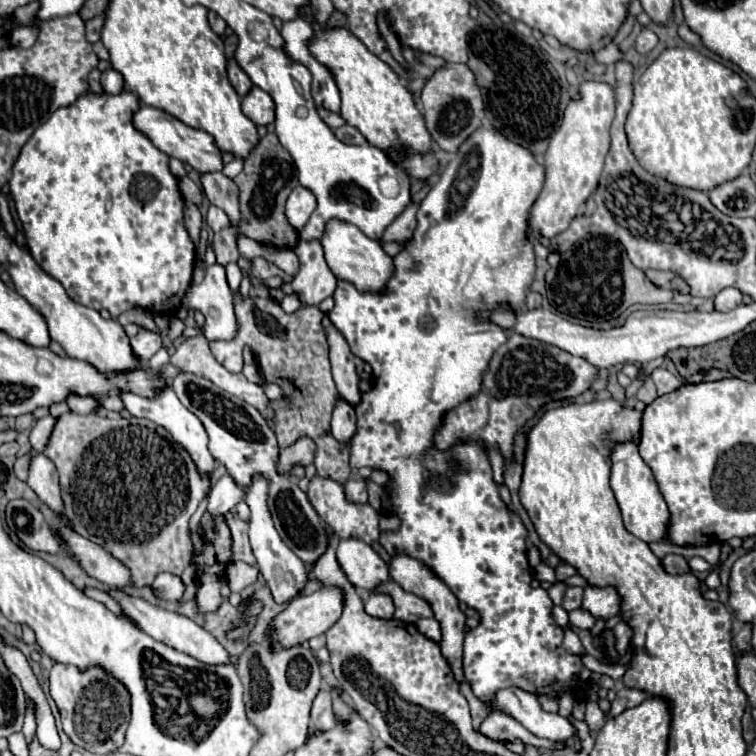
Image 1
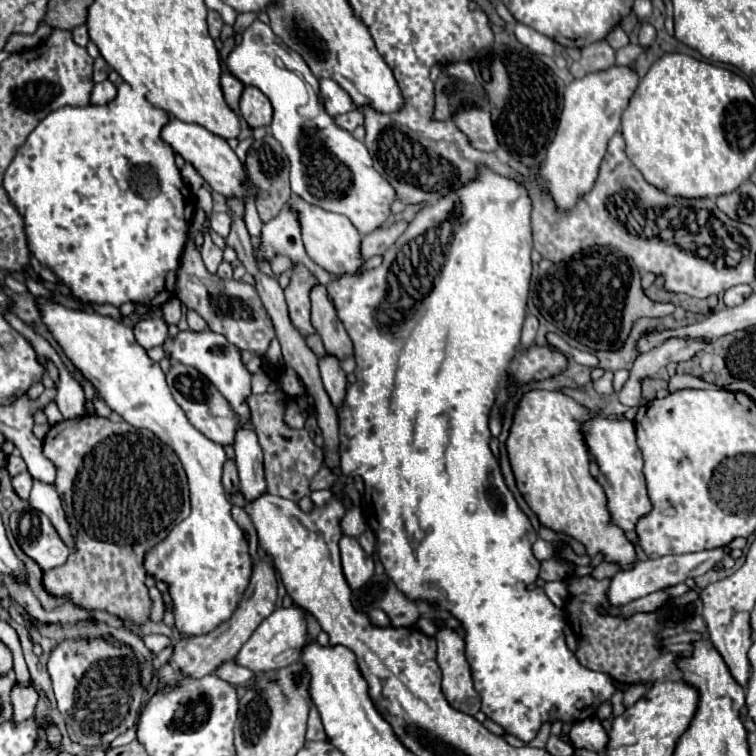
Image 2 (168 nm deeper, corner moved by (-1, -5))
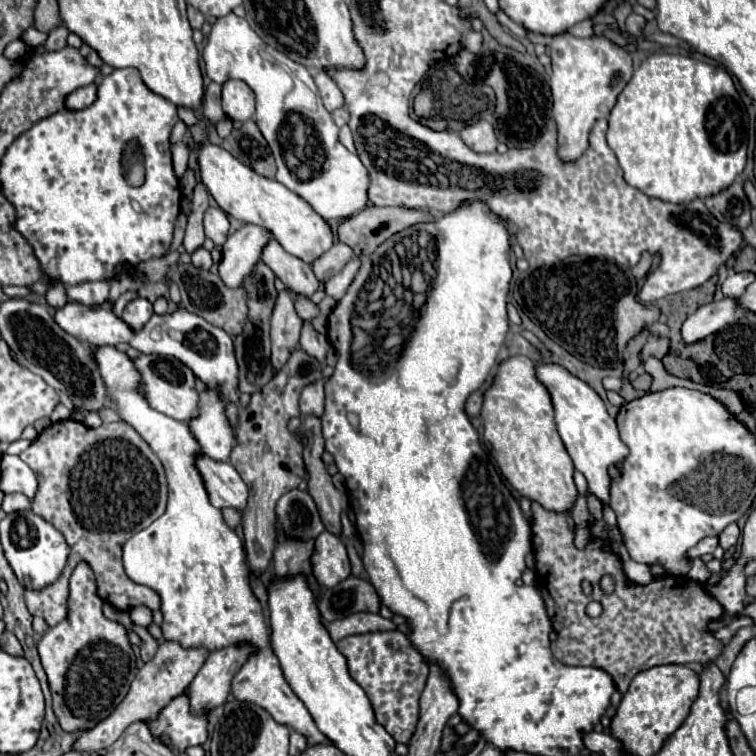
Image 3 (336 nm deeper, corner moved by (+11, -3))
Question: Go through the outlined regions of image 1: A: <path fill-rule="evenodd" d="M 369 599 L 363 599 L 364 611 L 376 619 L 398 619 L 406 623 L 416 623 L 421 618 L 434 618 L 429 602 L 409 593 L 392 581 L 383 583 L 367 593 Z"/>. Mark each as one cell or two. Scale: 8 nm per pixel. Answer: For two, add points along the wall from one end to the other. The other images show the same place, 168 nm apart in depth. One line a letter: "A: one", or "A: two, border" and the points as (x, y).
A: two, border (374, 592), (385, 592), (392, 599), (395, 609), (394, 617)

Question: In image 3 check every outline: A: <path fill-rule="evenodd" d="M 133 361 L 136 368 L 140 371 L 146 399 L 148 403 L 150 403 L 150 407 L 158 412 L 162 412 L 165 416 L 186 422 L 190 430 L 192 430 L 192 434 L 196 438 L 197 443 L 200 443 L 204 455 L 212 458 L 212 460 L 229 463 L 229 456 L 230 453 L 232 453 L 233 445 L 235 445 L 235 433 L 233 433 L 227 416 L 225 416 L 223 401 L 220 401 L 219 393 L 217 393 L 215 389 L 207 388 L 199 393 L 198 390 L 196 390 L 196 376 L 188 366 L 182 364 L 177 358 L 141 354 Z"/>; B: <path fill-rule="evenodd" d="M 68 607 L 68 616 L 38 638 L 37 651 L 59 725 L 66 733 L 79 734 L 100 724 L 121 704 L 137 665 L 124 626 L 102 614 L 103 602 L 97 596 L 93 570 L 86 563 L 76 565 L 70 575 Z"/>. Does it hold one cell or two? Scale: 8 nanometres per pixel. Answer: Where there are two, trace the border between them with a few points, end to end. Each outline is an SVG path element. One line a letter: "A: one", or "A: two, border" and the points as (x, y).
A: two, border (199, 393), (198, 412), (187, 423)
B: one

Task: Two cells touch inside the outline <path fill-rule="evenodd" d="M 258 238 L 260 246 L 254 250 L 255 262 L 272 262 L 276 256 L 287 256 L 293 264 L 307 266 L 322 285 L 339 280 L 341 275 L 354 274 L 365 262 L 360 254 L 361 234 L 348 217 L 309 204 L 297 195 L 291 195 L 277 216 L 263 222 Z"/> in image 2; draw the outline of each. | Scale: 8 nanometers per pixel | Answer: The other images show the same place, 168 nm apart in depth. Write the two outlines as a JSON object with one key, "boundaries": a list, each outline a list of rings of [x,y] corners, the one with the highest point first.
{"boundaries":[[[[291,195],[287,205],[296,214],[297,222],[300,223],[300,233],[306,254],[317,266],[339,275],[354,274],[362,266],[365,259],[362,259],[360,254],[361,234],[354,228],[348,217],[309,204],[297,195]]],[[[289,205],[280,210],[277,216],[263,222],[260,237],[260,246],[254,250],[255,262],[272,262],[276,256],[287,256],[293,264],[303,264],[316,276],[318,283],[328,285],[334,280],[339,280],[341,275],[332,274],[317,266],[304,249],[300,233],[300,223],[296,214]]]]}

